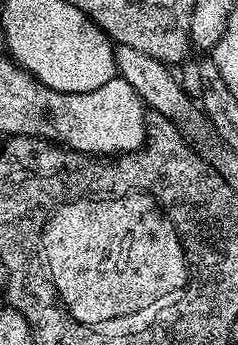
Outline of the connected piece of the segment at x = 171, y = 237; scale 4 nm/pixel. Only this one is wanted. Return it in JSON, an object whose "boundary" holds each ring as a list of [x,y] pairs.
{"boundary":[[[130,193],[123,197],[113,197],[112,199],[82,199],[80,201],[68,201],[66,205],[61,205],[59,208],[49,216],[48,221],[45,223],[45,229],[41,233],[41,250],[40,252],[43,254],[43,258],[45,260],[45,264],[48,266],[49,274],[52,277],[54,287],[57,289],[57,295],[60,298],[60,304],[63,305],[69,311],[69,315],[76,319],[80,325],[84,323],[84,321],[101,321],[103,324],[108,326],[110,323],[116,322],[118,319],[125,319],[121,317],[129,317],[132,313],[137,313],[140,309],[145,309],[148,305],[153,305],[156,303],[160,297],[165,297],[168,293],[173,293],[176,289],[181,289],[185,285],[185,281],[188,282],[190,280],[189,275],[189,265],[185,262],[185,252],[183,251],[183,247],[181,246],[181,240],[179,239],[179,235],[177,234],[177,228],[170,223],[168,217],[165,216],[160,205],[157,204],[157,201],[154,197],[149,196],[147,193]]]}

